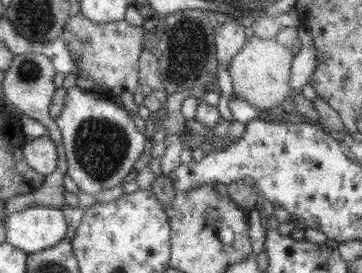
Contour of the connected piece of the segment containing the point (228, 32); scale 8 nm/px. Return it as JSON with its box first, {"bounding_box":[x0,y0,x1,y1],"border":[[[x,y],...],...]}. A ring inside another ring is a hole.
{"bounding_box":[216,20,247,69],"border":[[[228,20],[216,30],[216,58],[220,66],[228,69],[230,61],[247,41],[246,32],[242,24]]]}

